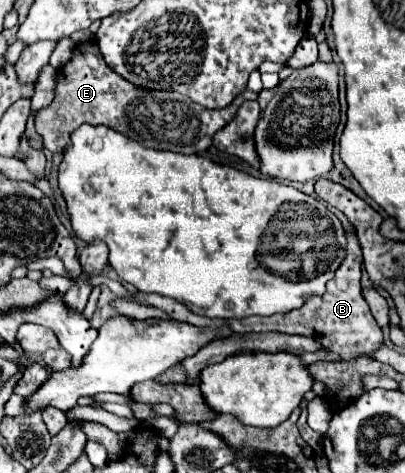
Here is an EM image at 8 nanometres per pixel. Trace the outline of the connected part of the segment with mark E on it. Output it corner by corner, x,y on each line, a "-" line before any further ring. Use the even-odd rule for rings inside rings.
95,41
79,43
73,49
71,61
57,73
55,101
35,119
37,133
43,137
45,149
49,149
51,153
63,153
71,145
71,133
79,125
89,123
115,129
147,149
199,155
213,143
213,135
231,119
235,119
239,105
259,97
259,93
245,91
229,107
211,111
193,103
185,95
173,91
149,91
125,81
123,77
113,73
97,53
101,51

